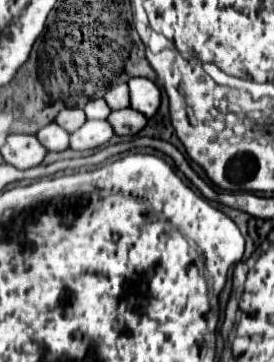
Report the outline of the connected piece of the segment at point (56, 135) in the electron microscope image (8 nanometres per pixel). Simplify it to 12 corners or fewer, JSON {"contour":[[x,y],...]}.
{"contour":[[56,122],[36,132],[46,150],[60,152],[68,148],[68,132]]}

